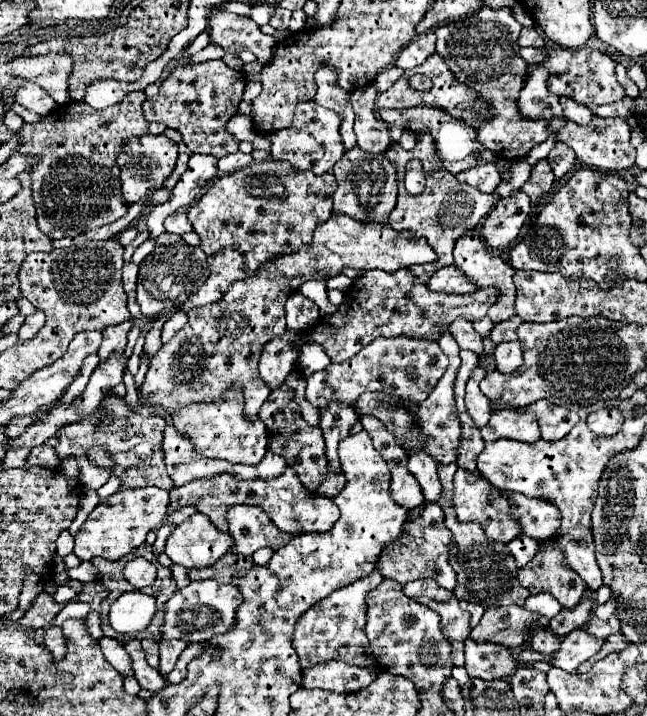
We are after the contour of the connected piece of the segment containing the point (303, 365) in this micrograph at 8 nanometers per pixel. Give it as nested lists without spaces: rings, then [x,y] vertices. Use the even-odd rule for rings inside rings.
[[[305,344],[299,356],[299,370],[301,374],[307,378],[313,372],[325,370],[331,364],[329,356],[323,352],[323,348],[319,344]]]

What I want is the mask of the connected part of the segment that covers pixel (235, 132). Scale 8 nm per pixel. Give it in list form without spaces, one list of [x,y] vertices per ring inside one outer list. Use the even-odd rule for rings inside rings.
[[[237,112],[237,114],[231,118],[231,122],[227,124],[227,132],[229,132],[231,136],[237,136],[239,142],[243,142],[243,140],[253,142],[253,138],[255,138],[255,130],[253,130],[251,118],[249,118],[247,114],[239,114],[239,112]]]

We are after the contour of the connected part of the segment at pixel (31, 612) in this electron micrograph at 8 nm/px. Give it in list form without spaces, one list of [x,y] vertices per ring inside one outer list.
[[[41,592],[35,600],[35,604],[25,612],[25,616],[17,622],[19,628],[23,630],[37,630],[37,628],[47,628],[53,618],[61,612],[61,604],[55,602],[55,598],[47,592]]]

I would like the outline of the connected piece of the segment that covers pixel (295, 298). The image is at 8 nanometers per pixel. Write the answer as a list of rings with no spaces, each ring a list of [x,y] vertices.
[[[295,292],[287,304],[287,328],[289,330],[305,330],[311,328],[313,324],[317,324],[321,312],[319,306],[315,302],[311,302],[309,298],[305,298],[301,292]]]

